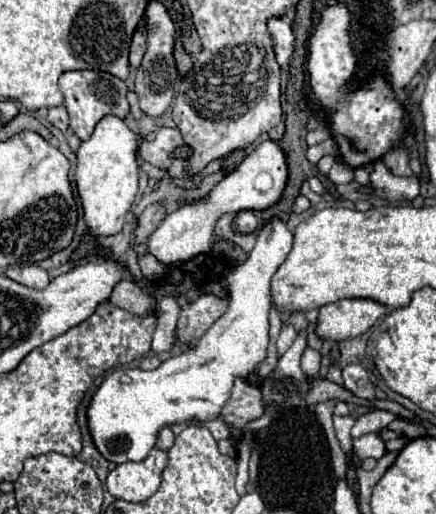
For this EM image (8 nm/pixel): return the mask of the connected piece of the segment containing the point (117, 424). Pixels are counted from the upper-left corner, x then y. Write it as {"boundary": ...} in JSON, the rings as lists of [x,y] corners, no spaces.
{"boundary":[[[270,219],[242,265],[232,267],[219,282],[230,291],[228,311],[188,351],[166,359],[154,371],[116,369],[112,371],[88,407],[88,425],[98,451],[114,463],[142,461],[154,447],[162,427],[186,421],[210,421],[220,417],[234,381],[246,379],[266,359],[268,311],[272,309],[270,279],[292,251],[294,235],[282,219]]]}

